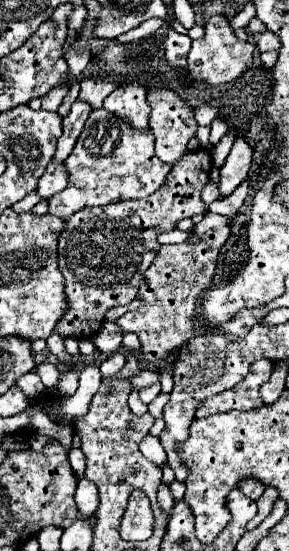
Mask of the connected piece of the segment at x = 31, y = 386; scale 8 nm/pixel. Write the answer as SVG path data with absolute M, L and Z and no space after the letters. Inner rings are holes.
M29 372L29 374L21 376L21 378L17 380L17 384L19 384L19 386L23 388L23 392L25 392L29 398L33 398L33 400L37 400L37 398L45 392L45 386L43 386L41 378L39 378L35 372Z

